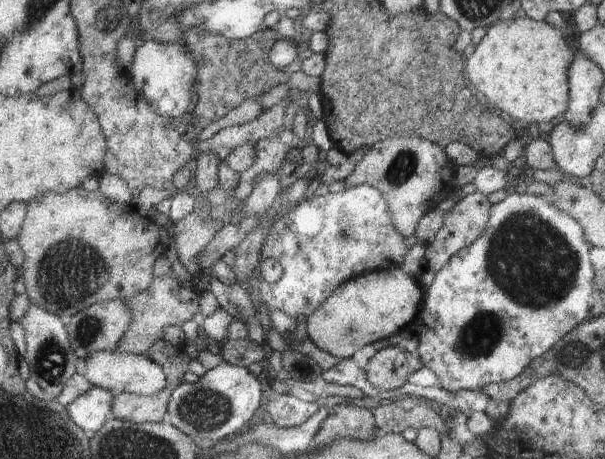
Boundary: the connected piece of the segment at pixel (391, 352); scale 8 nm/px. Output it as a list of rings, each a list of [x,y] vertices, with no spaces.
[[[385,346],[370,359],[366,372],[370,384],[382,389],[401,387],[409,374],[421,367],[417,353],[409,353],[403,347]]]

